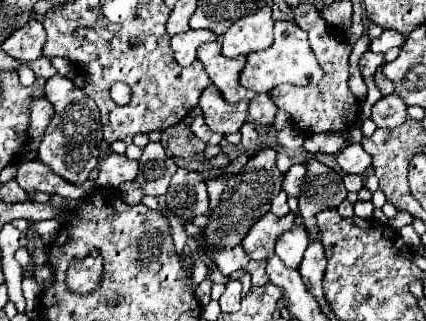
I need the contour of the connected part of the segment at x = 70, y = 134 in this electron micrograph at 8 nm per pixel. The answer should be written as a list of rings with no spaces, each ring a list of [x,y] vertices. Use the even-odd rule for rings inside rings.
[[[53,75],[45,83],[45,97],[53,105],[53,117],[43,133],[41,145],[37,149],[39,159],[47,163],[59,177],[71,183],[83,183],[91,169],[97,165],[99,145],[103,141],[101,131],[101,115],[93,99],[89,99],[71,79],[63,75]],[[53,85],[53,87],[51,87]]]

